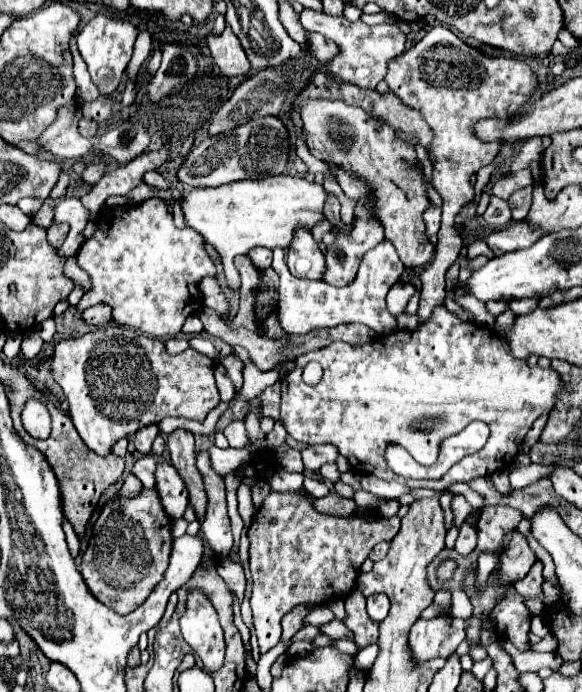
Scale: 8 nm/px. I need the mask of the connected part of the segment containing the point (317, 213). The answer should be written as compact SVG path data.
M276 175L266 179L244 179L220 187L192 189L182 201L186 223L212 245L224 263L224 275L232 291L240 289L240 275L232 259L254 247L288 249L298 227L312 231L324 215L324 203L330 193L316 181L300 175Z

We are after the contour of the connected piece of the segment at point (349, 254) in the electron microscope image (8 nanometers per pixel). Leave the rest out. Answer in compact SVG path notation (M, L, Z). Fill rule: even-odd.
M354 221L354 231L350 235L340 235L338 241L332 247L328 247L328 267L326 267L324 281L334 285L334 287L350 285L358 273L358 267L360 267L364 253L382 241L384 241L384 229L380 223L376 223L376 221Z

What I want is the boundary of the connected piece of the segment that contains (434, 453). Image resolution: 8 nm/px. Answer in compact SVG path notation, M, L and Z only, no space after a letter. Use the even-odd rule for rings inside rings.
M438 305L432 311L430 319L416 331L394 331L390 335L378 337L378 341L370 345L332 343L328 347L300 355L296 359L294 371L282 379L280 419L284 421L288 435L296 441L308 445L332 443L338 447L340 455L348 459L354 471L376 475L378 479L386 481L400 481L400 477L392 475L382 459L386 447L384 443L394 441L402 445L416 463L432 465L438 457L438 447L444 437L462 431L474 419L484 421L490 427L490 439L476 455L464 457L440 481L408 483L410 489L424 487L432 491L444 491L452 483L492 475L494 471L504 469L504 465L512 463L532 423L540 415L550 415L554 411L556 397L564 389L564 381L560 381L560 375L552 367L528 367L524 359L516 359L510 353L510 345L504 337L474 321L462 321L456 313L450 313L444 305ZM310 361L318 361L324 369L322 381L316 387L310 387L302 381L302 369Z

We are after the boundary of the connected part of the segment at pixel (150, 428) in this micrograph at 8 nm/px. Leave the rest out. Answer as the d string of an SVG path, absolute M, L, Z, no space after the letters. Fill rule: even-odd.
M156 423L142 427L142 429L134 435L134 445L136 445L136 449L138 449L140 453L148 455L148 453L150 453L150 447L152 447L152 441L156 439L158 431L160 431L160 429L158 429Z

